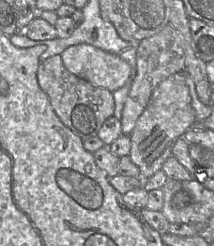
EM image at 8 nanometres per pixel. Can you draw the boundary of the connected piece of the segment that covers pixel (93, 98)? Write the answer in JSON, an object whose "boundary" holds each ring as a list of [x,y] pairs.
{"boundary":[[[60,55],[51,56],[40,63],[37,70],[37,81],[62,123],[82,140],[97,136],[103,123],[115,114],[113,93],[69,72]]]}

